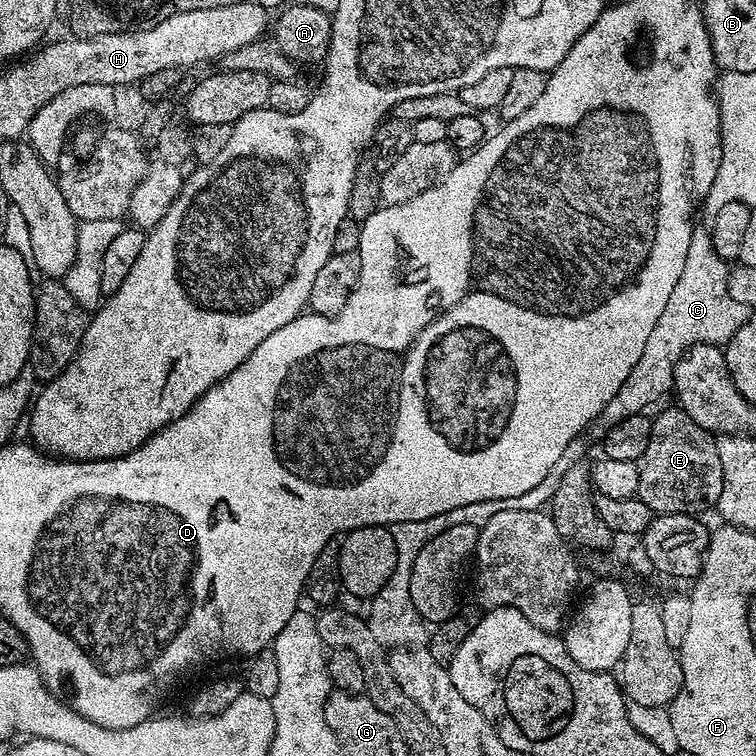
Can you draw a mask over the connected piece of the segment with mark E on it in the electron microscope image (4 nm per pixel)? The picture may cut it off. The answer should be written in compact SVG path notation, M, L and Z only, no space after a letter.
M679 406L655 413L650 446L639 460L636 499L646 502L653 514L704 514L722 494L722 458L718 458L713 433L702 430Z

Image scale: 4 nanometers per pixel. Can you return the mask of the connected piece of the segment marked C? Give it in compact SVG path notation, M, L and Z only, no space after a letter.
M693 234L690 238L690 250L686 258L686 266L682 266L682 275L678 278L678 286L670 293L666 307L658 318L650 338L646 338L646 346L642 349L642 358L634 362L634 370L630 370L630 378L622 382L618 394L606 402L606 406L588 425L587 435L592 435L596 442L603 441L604 433L624 416L639 416L655 400L673 391L672 375L676 363L683 358L689 348L695 344L715 344L724 346L744 324L746 310L728 293L729 261L713 254L712 242L707 235Z

